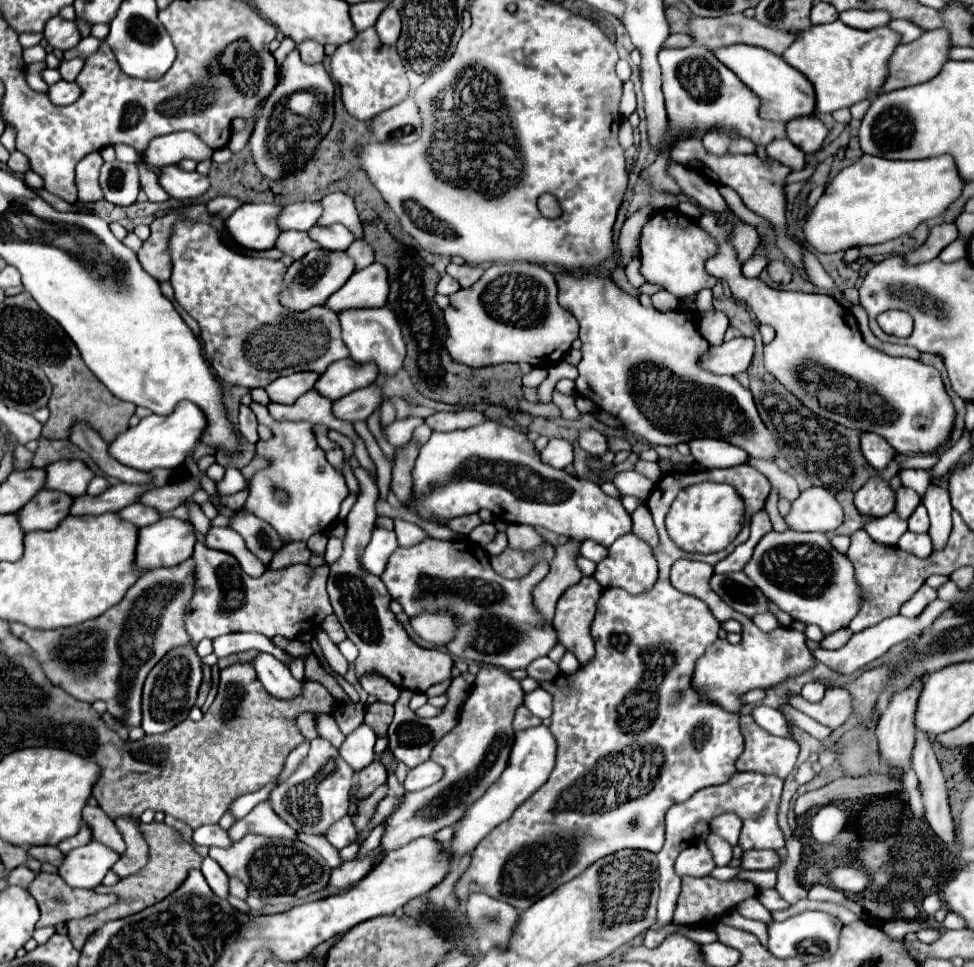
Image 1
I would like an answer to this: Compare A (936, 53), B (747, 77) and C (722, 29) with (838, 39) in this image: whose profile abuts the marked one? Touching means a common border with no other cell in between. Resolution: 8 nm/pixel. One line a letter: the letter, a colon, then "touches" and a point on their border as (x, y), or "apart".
A: touches (888, 68)
B: touches (806, 78)
C: touches (791, 44)

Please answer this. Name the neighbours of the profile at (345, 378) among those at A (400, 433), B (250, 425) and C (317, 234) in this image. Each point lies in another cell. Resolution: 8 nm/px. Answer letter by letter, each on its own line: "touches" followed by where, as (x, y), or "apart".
A: apart
B: apart
C: apart

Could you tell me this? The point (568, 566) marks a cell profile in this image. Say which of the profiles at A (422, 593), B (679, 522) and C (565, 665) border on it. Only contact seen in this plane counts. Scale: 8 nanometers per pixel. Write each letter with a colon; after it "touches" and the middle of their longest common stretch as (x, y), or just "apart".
A: touches (533, 602)
B: apart
C: apart

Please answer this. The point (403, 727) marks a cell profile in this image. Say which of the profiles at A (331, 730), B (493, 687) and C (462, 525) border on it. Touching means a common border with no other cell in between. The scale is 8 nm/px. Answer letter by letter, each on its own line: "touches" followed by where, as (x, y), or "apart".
A: apart
B: touches (454, 725)
C: apart

